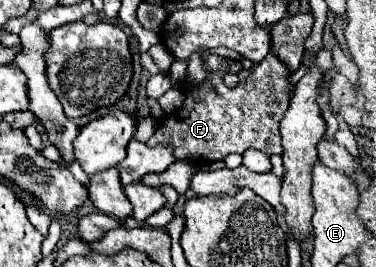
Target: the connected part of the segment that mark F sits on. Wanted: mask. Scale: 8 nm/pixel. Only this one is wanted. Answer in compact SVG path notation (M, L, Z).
M269 53L235 89L227 89L221 81L215 81L215 73L201 83L185 79L185 103L179 109L183 113L177 111L177 119L169 119L167 127L157 129L147 145L165 145L167 141L173 145L175 157L183 161L219 161L229 153L243 153L249 147L255 147L267 155L281 155L283 147L279 119L291 101L291 75L293 71L279 57Z

